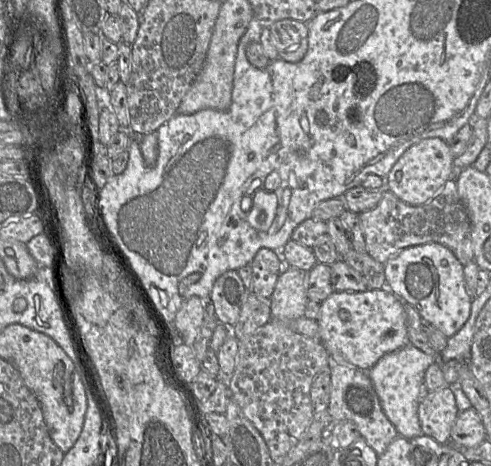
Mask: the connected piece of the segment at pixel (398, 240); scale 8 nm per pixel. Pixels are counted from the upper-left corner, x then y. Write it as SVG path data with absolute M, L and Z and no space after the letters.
M452 177L427 203L420 206L406 204L386 190L373 209L359 214L367 253L385 264L399 251L426 243L439 243L449 248L463 266L474 262L471 223L458 194L456 178Z

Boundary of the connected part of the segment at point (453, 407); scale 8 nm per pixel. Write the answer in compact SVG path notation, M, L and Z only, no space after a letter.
M449 386L429 392L418 406L423 434L441 444L447 444L459 412L454 393Z

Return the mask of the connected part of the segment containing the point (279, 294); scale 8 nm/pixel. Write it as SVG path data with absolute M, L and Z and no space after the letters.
M288 267L276 282L269 299L272 318L277 321L289 321L304 317L307 297L308 272Z

